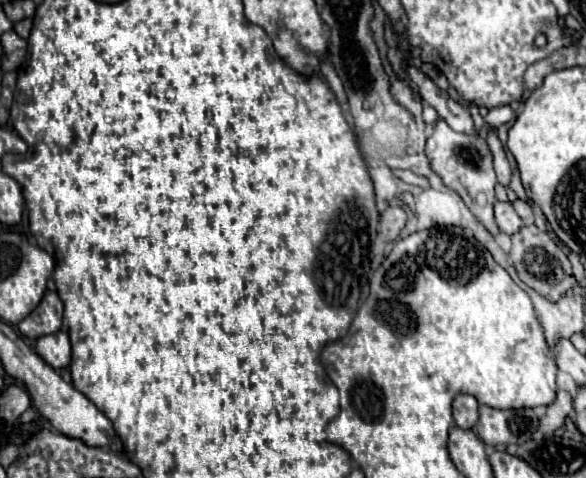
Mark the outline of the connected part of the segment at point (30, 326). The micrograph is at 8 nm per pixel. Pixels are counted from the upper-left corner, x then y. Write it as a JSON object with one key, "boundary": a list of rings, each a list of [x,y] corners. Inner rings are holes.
{"boundary":[[[46,292],[38,308],[28,314],[20,324],[20,334],[26,338],[40,338],[58,332],[62,326],[62,300],[56,292]]]}

